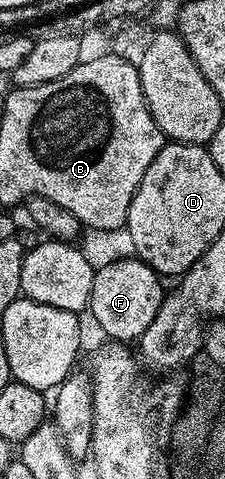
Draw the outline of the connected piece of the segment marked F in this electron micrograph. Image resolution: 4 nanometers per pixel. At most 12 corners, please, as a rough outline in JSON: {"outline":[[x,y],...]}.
{"outline":[[133,256],[96,271],[88,310],[116,344],[150,328],[166,293]]}

